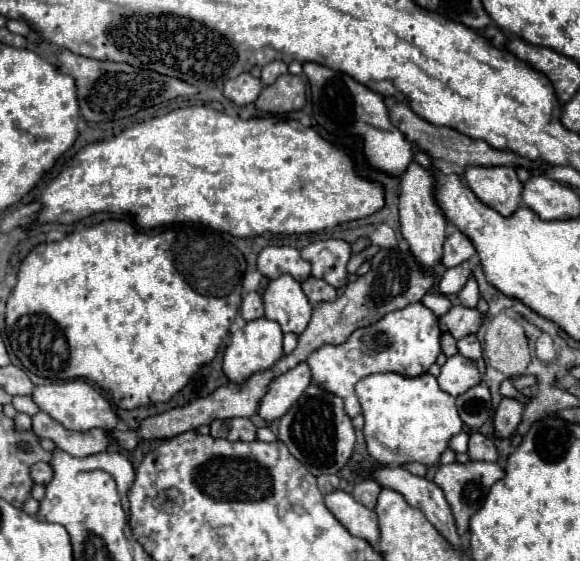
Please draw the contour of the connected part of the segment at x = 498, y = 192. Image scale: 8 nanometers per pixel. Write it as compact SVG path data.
M467 167L469 189L501 215L511 215L521 205L521 181L513 167Z

